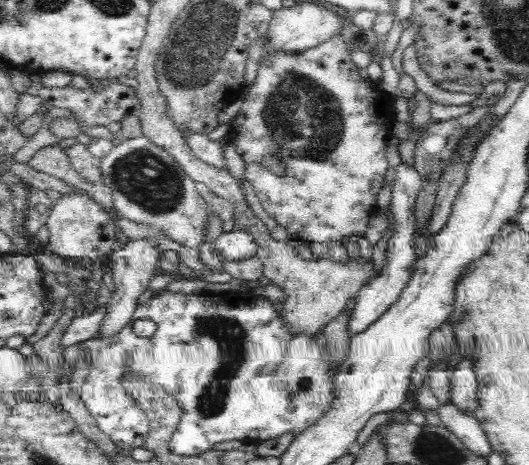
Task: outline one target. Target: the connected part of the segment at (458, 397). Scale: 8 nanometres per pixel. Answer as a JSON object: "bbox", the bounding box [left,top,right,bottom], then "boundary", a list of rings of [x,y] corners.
{"bbox":[451,359,478,413],"boundary":[[[458,359],[452,364],[451,399],[464,413],[474,413],[478,405],[478,380],[473,359]]]}

